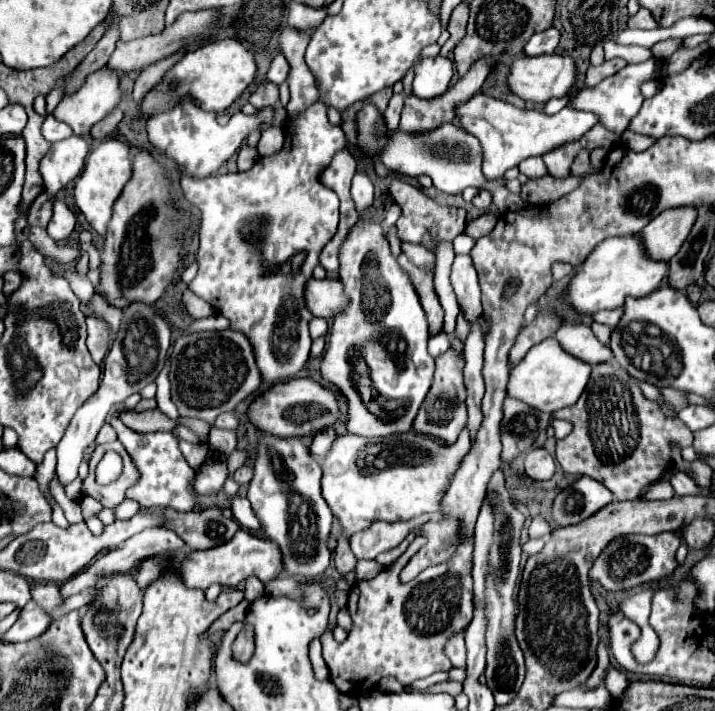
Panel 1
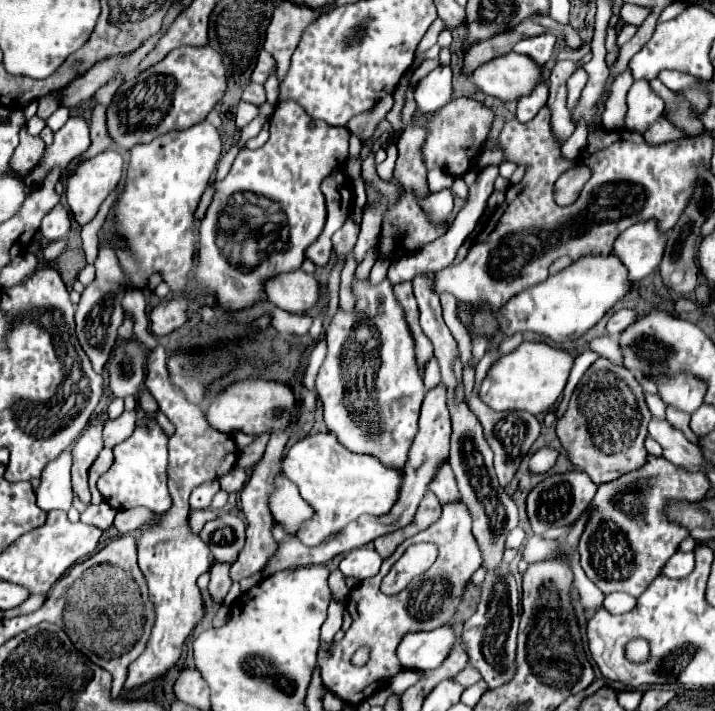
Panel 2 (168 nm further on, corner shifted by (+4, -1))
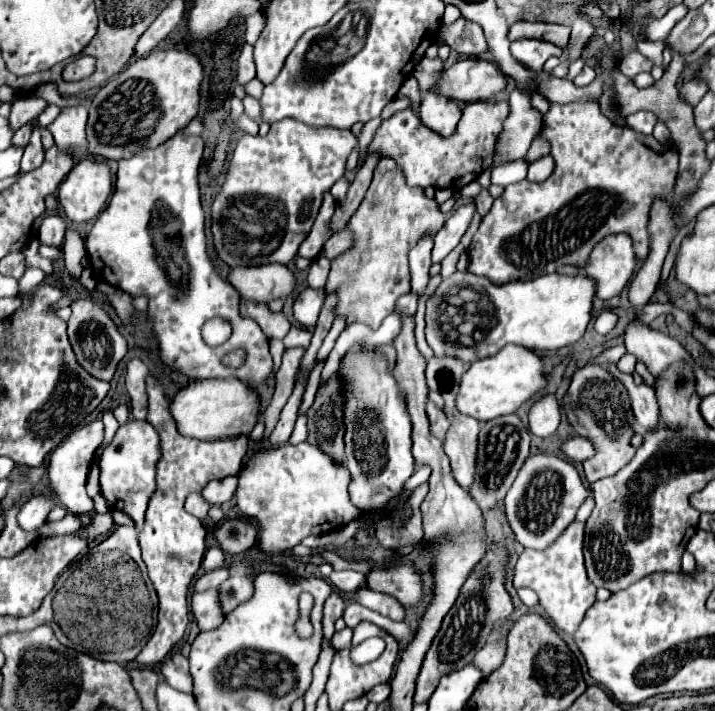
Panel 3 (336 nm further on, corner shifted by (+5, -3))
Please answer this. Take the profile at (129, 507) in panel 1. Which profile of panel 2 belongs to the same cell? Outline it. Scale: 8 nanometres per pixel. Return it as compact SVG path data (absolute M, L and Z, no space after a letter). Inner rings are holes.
M102 502L102 504L98 504L98 506L90 504L88 510L80 516L80 520L86 522L86 524L94 524L94 526L100 528L100 530L108 530L108 528L114 524L114 514L116 514L116 512L118 512L118 510L112 508L108 502Z

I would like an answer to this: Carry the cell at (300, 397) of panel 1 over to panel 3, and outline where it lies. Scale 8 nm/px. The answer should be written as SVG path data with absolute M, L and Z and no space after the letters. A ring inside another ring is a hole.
M237 378L227 380L195 380L181 388L169 400L169 412L177 424L181 436L197 440L221 440L241 434L249 434L257 422L259 398Z

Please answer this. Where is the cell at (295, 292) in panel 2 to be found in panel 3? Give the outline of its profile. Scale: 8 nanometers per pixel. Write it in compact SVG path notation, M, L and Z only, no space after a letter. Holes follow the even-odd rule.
M281 264L235 266L229 270L227 280L241 298L265 304L275 298L285 300L295 288L295 274Z

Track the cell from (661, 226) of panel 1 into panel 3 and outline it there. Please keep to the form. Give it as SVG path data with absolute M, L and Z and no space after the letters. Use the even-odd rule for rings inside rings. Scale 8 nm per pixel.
M609 234L593 248L583 272L597 284L595 298L609 300L627 286L635 266L631 238L627 234Z

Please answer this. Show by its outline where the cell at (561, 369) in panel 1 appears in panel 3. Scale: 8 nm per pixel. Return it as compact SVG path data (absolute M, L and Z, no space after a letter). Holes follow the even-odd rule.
M509 344L501 348L501 352L473 362L465 376L461 376L457 392L457 410L465 416L473 416L479 422L487 422L503 414L513 414L525 400L541 392L545 384L547 380L541 358L527 348Z

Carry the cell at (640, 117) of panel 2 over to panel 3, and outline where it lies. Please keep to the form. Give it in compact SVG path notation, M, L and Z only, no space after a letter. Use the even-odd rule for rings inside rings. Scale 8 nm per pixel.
M637 50L625 54L623 60L621 60L621 64L619 64L619 70L621 70L625 76L629 76L629 78L633 78L633 76L639 74L639 72L651 72L651 68L653 68L653 62L651 62L649 58L645 58L645 56L643 56L641 52L637 52Z

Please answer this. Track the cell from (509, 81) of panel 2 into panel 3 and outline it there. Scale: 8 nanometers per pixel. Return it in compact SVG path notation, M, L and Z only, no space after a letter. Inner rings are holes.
M463 58L439 72L435 88L449 100L477 102L495 96L505 84L507 82L495 64L479 58Z

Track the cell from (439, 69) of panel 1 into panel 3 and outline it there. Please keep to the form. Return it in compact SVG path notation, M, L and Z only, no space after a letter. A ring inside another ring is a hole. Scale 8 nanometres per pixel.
M429 90L421 102L419 118L427 128L447 138L457 128L457 122L461 118L461 108L449 98L443 98L441 94L437 94L435 90Z

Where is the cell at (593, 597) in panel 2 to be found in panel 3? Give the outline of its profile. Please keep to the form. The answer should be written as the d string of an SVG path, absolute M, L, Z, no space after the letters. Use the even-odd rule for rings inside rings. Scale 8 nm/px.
M571 522L569 528L557 538L553 546L549 546L543 552L535 550L523 550L523 554L517 560L515 566L515 588L531 588L545 610L545 616L553 624L553 628L563 630L567 634L573 634L587 608L595 602L595 586L589 582L585 566L583 566L583 532L585 522Z

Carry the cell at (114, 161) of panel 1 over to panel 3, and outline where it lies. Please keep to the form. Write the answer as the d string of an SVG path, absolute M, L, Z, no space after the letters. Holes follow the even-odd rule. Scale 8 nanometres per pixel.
M83 158L73 166L73 170L67 174L65 182L59 186L57 200L59 200L67 220L71 220L73 224L81 224L81 222L89 222L99 216L99 212L105 208L105 204L111 196L111 190L113 190L113 180L111 180L109 166L95 158Z

